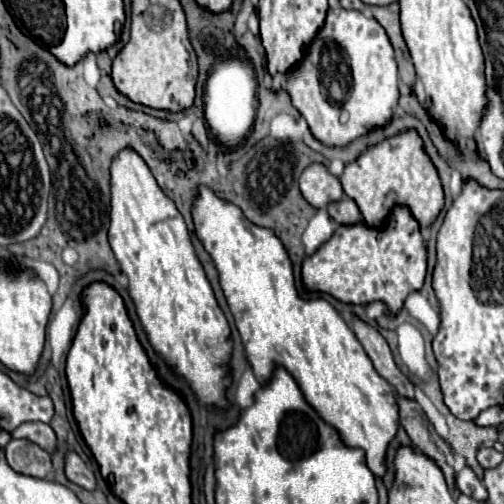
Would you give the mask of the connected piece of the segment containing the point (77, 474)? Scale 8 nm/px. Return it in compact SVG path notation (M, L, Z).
M70 451L66 457L66 477L88 491L94 491L98 487L96 475L86 467L86 463L74 451Z

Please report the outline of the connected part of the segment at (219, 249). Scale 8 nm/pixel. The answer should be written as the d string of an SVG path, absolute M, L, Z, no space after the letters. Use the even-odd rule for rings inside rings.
M198 185L192 199L192 219L196 235L218 269L224 297L256 379L262 381L274 361L286 365L290 375L300 379L298 387L306 401L342 433L346 445L364 449L370 471L382 477L386 449L398 429L396 395L390 383L378 375L352 329L326 299L300 297L282 241L272 229L248 221L238 205L218 197L208 185Z

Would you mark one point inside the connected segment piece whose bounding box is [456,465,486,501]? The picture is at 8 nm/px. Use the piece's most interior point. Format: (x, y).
(465, 480)

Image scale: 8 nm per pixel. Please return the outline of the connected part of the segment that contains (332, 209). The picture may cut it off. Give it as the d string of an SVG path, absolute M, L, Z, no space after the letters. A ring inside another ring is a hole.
M346 195L342 199L338 199L338 201L332 201L328 205L328 213L340 225L352 225L352 223L362 221L362 213L360 213L358 205Z

